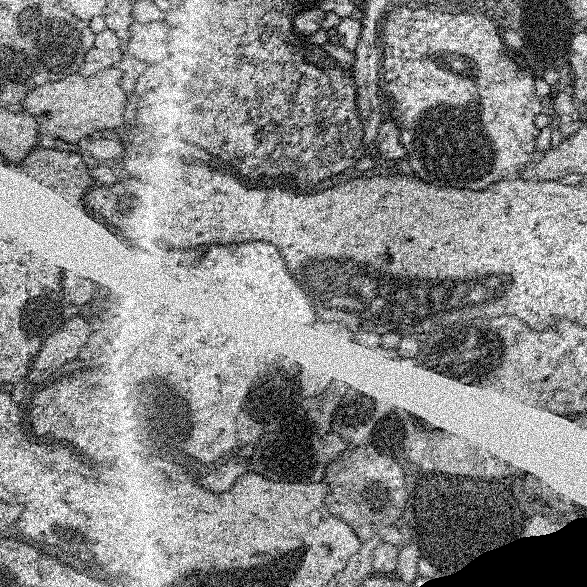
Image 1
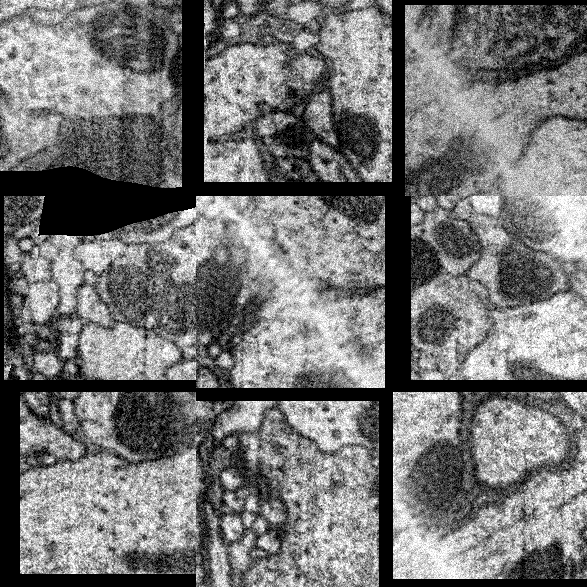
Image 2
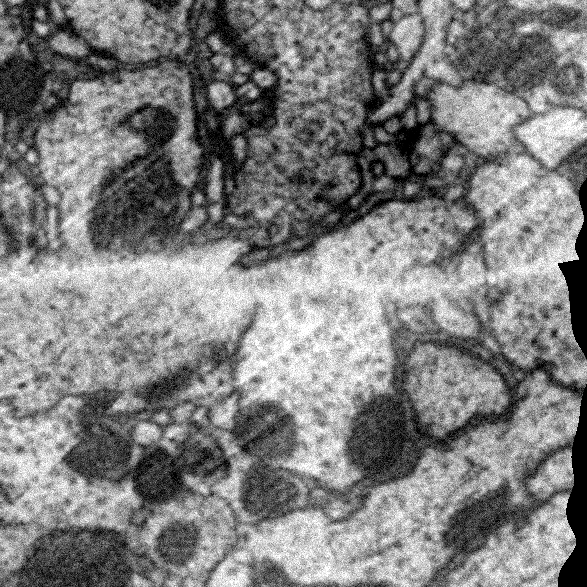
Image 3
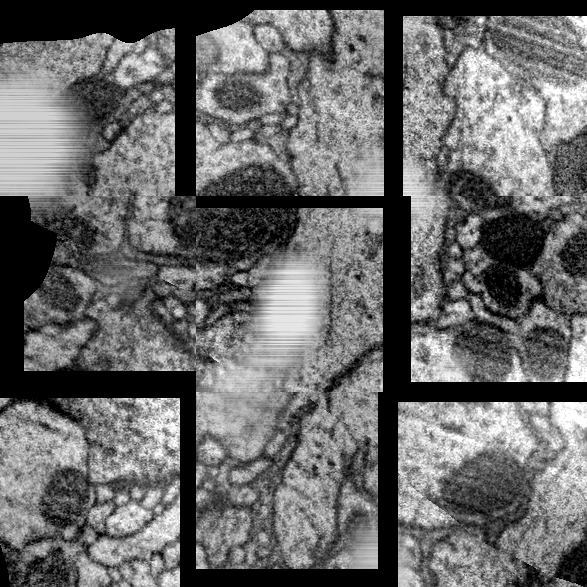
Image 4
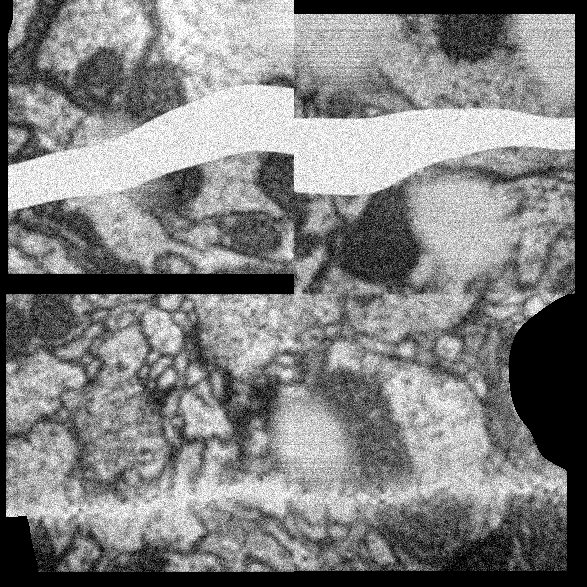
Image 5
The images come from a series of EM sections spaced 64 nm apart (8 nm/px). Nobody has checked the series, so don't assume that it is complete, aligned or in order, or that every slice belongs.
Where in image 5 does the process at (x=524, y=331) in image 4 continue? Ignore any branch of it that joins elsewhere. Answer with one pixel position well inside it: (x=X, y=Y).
(x=262, y=236)

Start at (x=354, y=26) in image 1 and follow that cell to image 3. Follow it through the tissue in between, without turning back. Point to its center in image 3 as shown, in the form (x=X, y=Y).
(x=221, y=97)

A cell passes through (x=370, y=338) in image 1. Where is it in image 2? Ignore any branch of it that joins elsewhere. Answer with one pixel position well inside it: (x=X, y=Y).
(x=446, y=199)

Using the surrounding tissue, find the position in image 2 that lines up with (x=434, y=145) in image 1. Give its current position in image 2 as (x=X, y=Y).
(x=176, y=405)

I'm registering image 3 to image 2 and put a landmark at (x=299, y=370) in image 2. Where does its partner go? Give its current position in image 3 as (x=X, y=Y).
(x=104, y=165)

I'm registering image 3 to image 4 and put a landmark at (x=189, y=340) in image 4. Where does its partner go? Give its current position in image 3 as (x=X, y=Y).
(x=258, y=73)

